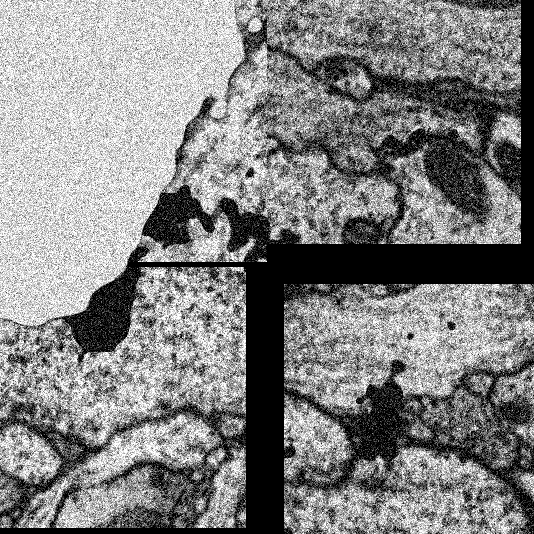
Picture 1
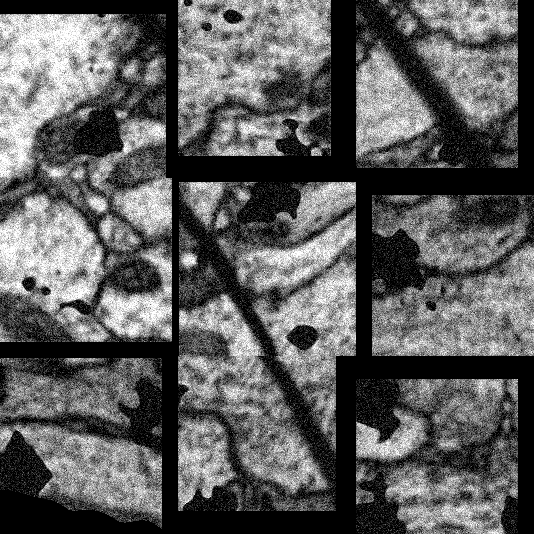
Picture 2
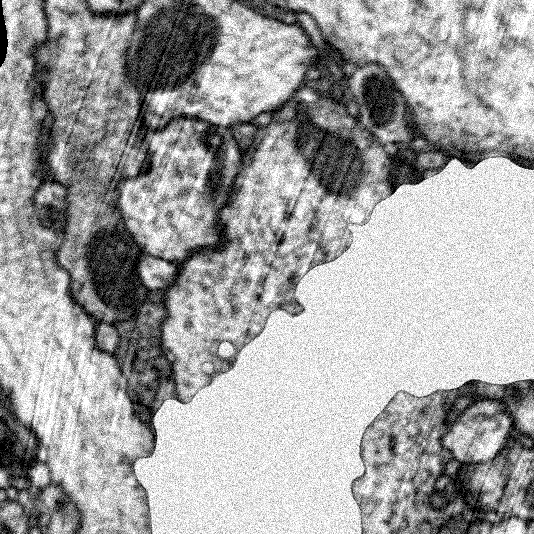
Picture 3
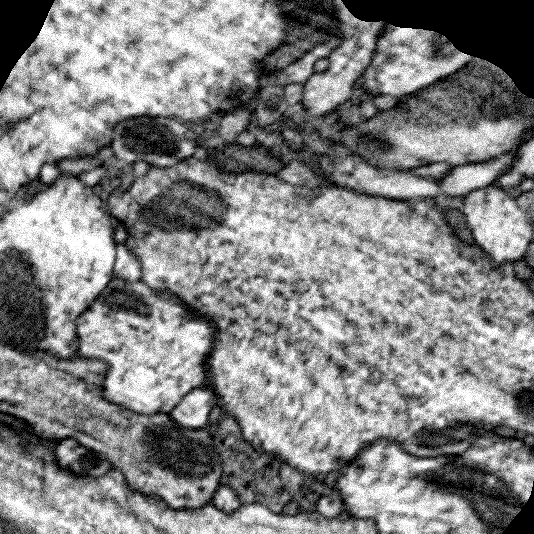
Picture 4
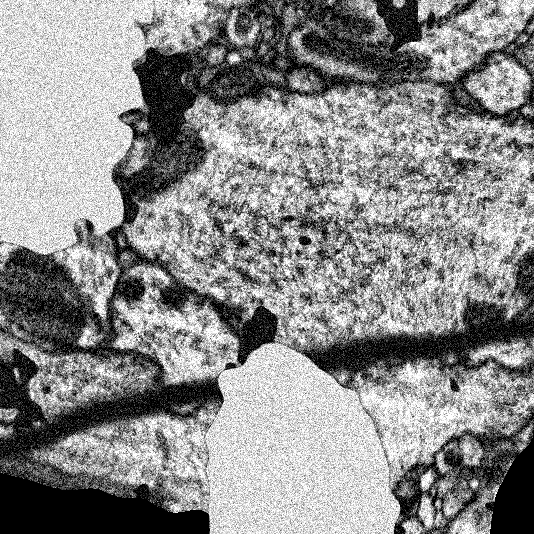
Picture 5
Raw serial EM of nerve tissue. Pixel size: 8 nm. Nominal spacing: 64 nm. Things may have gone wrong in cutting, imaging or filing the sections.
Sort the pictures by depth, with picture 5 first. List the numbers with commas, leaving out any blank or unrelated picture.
5, 3, 4, 2, 1

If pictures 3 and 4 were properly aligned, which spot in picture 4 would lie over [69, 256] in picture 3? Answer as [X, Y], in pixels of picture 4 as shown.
[138, 480]

